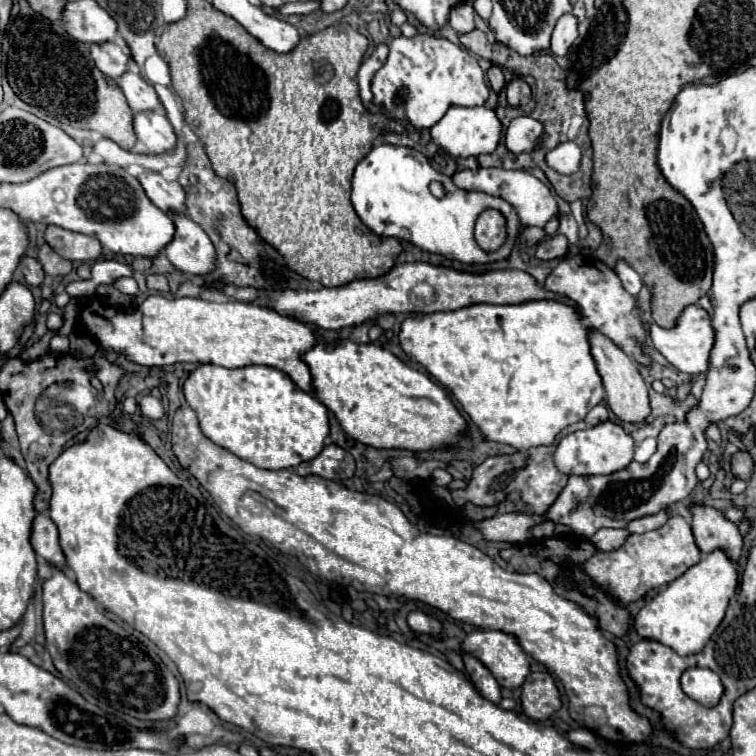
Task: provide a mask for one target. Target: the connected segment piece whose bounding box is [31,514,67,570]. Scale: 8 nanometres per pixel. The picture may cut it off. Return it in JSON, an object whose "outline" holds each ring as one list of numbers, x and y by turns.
{"outline":[[43,514,35,516,31,542,33,542,33,548,39,556,43,556,55,568,67,570,67,562,65,562,65,556,63,556,63,550,59,544,59,532,49,516,43,516]]}

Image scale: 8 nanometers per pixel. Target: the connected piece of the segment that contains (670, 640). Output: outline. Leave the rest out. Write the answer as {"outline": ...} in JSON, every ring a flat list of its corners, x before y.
{"outline":[[723,550,705,554,699,564,691,566,681,578,673,580,649,600,635,618,635,630,641,638,657,640,677,654,699,652,711,634,721,624,731,596,735,596,739,586,737,564]]}

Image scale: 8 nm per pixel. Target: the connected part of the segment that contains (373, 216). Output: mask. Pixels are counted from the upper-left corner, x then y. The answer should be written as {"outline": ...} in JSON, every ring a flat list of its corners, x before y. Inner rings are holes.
{"outline":[[377,144,357,164,351,202,361,222,375,234,413,242,425,252,437,252,447,260,457,260,461,264,491,264,509,258,521,230,517,213,511,204,507,204,507,200,487,196,485,192,463,192,451,182,449,176,433,170,421,152,391,144],[433,180,439,180,445,186,445,198,439,200,429,192,429,184],[483,208,497,209,507,220,507,242,497,252,481,250,473,236,475,220]]}

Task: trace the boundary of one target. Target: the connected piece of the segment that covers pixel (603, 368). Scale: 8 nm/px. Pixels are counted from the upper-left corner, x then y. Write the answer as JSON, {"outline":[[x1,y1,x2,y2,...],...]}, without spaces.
{"outline":[[591,332,589,334,589,342,591,342,591,354,593,354,595,362,597,362,597,370,599,370,601,378,603,378,607,406,613,410,613,414,621,422,643,424,649,418,649,414,651,414,651,404,649,404,647,384,641,378,637,364,623,350,619,350,609,338,605,338,599,332]]}

